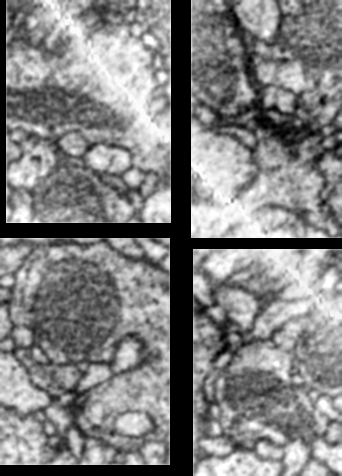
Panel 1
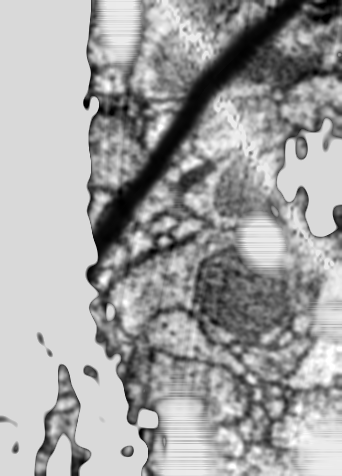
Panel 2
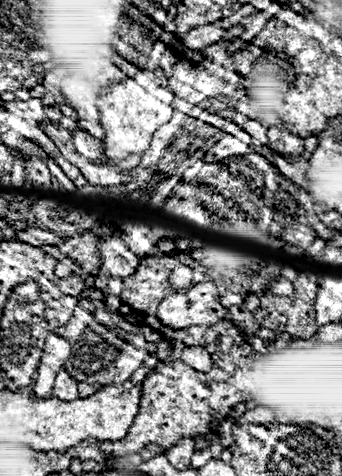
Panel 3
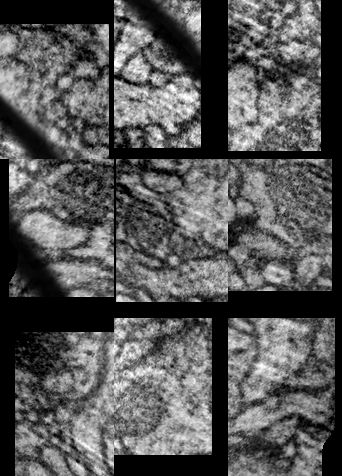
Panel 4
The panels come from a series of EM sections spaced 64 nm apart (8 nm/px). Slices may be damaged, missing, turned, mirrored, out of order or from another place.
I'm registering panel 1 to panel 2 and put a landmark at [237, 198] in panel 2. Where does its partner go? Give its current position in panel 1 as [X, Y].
[85, 212]

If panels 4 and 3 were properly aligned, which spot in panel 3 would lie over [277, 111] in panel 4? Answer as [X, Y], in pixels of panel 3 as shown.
[191, 99]

